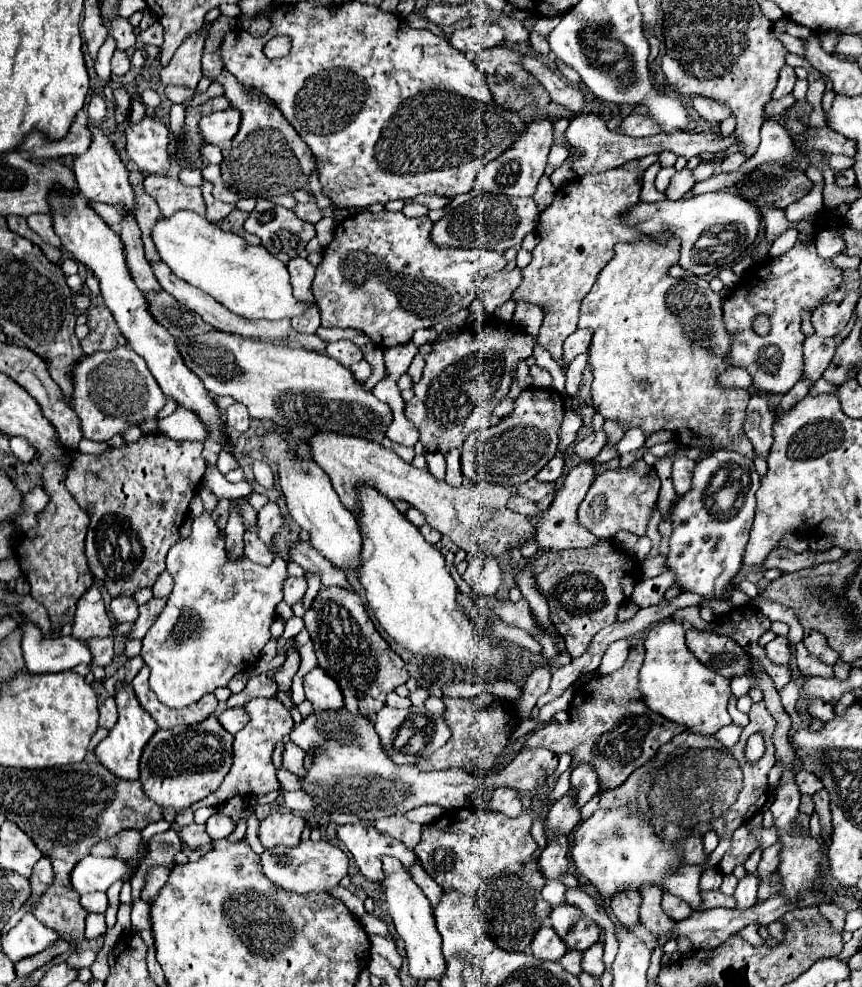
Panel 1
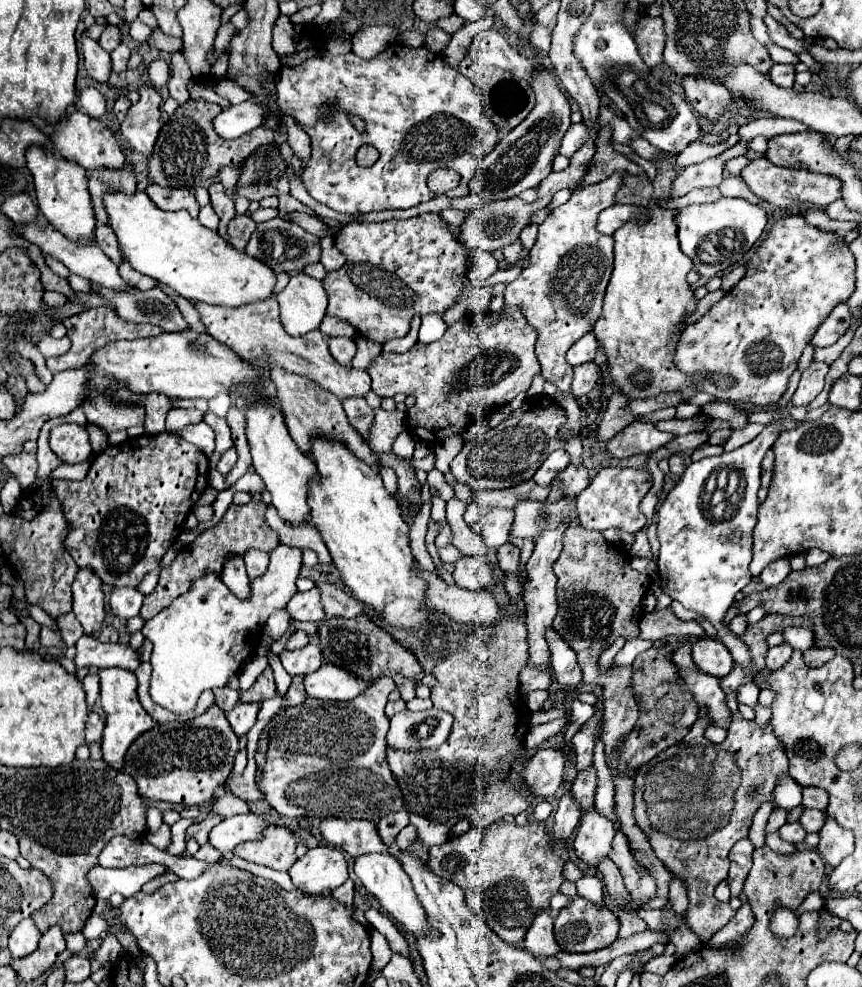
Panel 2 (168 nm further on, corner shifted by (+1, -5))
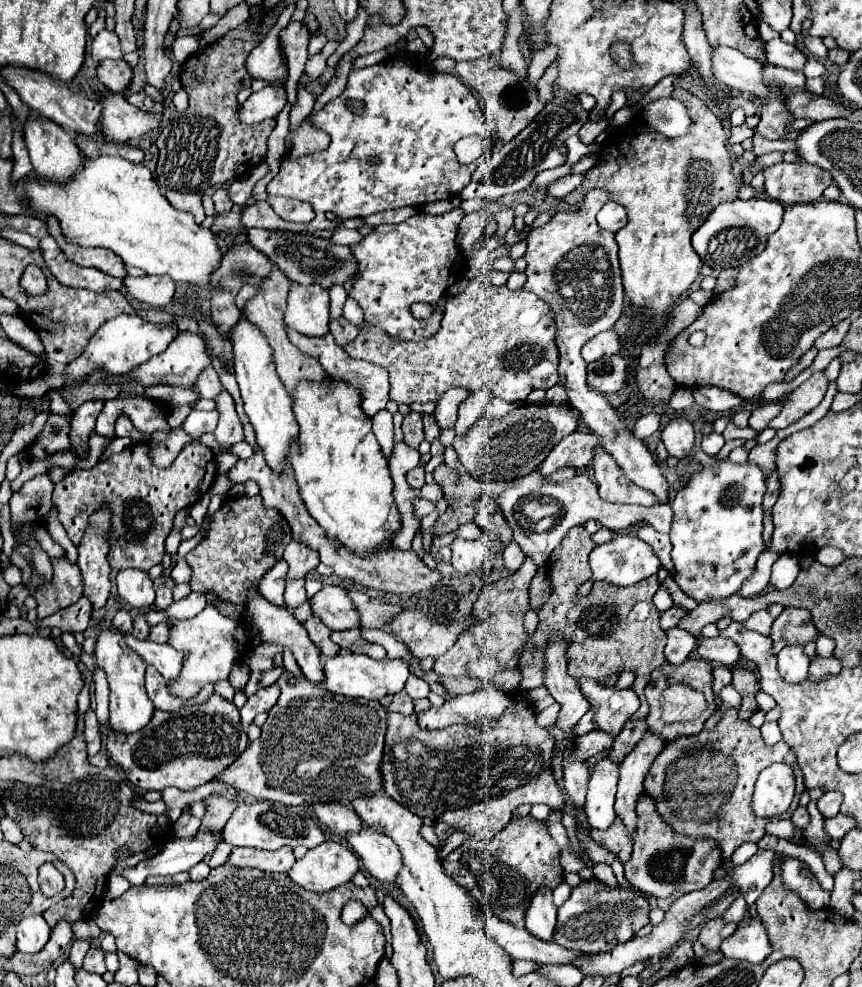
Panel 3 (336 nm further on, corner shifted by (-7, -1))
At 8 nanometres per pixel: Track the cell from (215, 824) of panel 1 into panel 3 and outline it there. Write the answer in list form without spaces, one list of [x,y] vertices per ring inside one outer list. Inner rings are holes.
[[[257,801],[257,803],[239,805],[233,811],[231,819],[227,821],[223,837],[225,837],[225,843],[229,843],[229,845],[253,847],[253,849],[261,849],[261,851],[277,851],[277,849],[281,849],[285,845],[289,845],[293,849],[297,845],[313,849],[313,847],[317,847],[317,845],[321,845],[325,841],[325,835],[319,829],[319,825],[315,823],[313,817],[299,815],[291,807],[269,803],[269,801]]]

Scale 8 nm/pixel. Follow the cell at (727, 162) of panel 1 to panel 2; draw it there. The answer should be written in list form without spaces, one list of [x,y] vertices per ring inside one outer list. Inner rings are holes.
[[[765,157],[751,161],[743,171],[741,179],[751,187],[751,191],[761,197],[763,201],[775,207],[789,207],[789,205],[805,205],[811,203],[813,207],[827,207],[829,203],[841,199],[841,181],[833,175],[817,175],[805,169],[787,169],[769,163]]]

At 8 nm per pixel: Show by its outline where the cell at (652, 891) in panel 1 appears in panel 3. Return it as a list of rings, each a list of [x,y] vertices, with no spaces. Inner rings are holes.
[[[647,731],[645,737],[635,745],[635,749],[621,763],[615,811],[627,825],[629,835],[633,835],[635,827],[637,827],[635,803],[637,803],[639,793],[643,791],[645,773],[647,773],[649,765],[653,763],[653,759],[661,753],[663,747],[665,747],[665,739]]]

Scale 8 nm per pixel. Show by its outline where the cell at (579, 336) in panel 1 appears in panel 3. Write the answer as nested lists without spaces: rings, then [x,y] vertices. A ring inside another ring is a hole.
[[[613,329],[605,331],[605,333],[599,333],[597,337],[593,337],[585,347],[583,347],[583,359],[587,363],[591,361],[597,361],[601,357],[609,357],[609,355],[615,355],[619,353],[621,349],[621,343],[619,343],[619,337]]]

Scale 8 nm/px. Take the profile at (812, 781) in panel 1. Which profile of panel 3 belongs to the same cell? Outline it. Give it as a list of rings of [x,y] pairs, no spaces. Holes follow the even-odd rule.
[[[827,791],[827,793],[817,801],[817,807],[819,807],[819,811],[823,813],[823,817],[829,819],[829,817],[835,817],[835,815],[839,813],[841,801],[843,801],[841,793],[837,793],[837,791]]]

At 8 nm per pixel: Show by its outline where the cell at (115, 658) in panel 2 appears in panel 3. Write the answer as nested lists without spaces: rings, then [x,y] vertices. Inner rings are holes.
[[[127,635],[127,645],[149,665],[153,665],[167,681],[175,681],[181,673],[181,661],[185,661],[185,653],[173,649],[169,643],[153,643],[139,641],[133,635]]]

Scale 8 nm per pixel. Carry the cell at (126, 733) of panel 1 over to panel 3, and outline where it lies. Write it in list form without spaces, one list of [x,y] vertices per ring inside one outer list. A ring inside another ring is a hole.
[[[109,627],[99,633],[97,643],[95,643],[95,657],[97,657],[97,665],[105,671],[109,689],[111,689],[111,695],[109,695],[111,729],[123,731],[123,733],[139,731],[151,721],[153,711],[155,711],[151,699],[145,693],[145,685],[143,685],[143,675],[147,667],[145,661],[141,661],[137,653],[133,653],[133,649],[125,645],[125,633],[121,633],[115,627]]]

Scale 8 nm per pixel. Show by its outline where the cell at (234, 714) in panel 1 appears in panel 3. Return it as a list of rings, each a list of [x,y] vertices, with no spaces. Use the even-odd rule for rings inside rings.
[[[273,683],[271,687],[259,689],[253,697],[249,697],[247,703],[241,709],[241,721],[243,721],[243,725],[249,727],[249,723],[253,721],[253,717],[257,713],[269,711],[277,703],[277,697],[279,697],[279,685],[277,683]]]

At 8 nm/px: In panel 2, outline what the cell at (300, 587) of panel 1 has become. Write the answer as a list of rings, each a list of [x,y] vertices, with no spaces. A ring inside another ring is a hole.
[[[313,587],[311,591],[297,593],[287,603],[287,613],[299,621],[321,621],[325,617],[325,613],[319,603],[319,589]]]

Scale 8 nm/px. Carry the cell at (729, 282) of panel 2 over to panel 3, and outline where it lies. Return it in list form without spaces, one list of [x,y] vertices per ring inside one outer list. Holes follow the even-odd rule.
[[[727,269],[727,271],[721,271],[717,275],[717,285],[715,285],[715,293],[723,293],[723,291],[729,291],[733,285],[735,285],[735,277],[737,277],[739,269]]]

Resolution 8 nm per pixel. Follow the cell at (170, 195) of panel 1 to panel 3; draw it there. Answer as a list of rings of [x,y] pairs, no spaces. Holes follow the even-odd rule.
[[[167,191],[165,195],[169,199],[169,203],[179,209],[179,211],[189,211],[193,213],[195,221],[201,223],[205,219],[203,213],[203,205],[201,205],[201,195],[199,193],[179,193],[179,191]]]

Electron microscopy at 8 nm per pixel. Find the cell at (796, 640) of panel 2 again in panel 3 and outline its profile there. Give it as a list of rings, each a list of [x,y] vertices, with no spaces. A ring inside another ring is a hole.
[[[821,635],[815,643],[817,643],[817,655],[819,655],[819,657],[831,657],[831,655],[833,655],[833,649],[835,649],[835,647],[833,647],[833,641],[831,641],[829,637]]]

